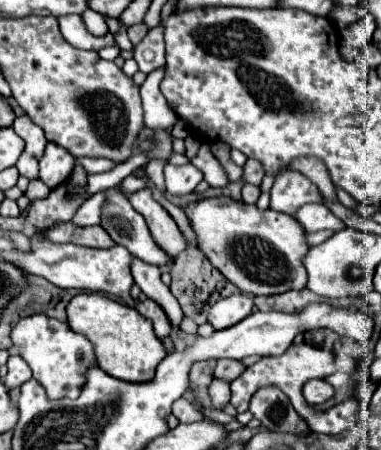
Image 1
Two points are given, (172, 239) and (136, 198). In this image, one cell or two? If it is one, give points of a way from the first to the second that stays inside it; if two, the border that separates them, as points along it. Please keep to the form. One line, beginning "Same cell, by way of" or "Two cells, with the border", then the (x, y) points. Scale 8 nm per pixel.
Same cell, by way of (156, 213)

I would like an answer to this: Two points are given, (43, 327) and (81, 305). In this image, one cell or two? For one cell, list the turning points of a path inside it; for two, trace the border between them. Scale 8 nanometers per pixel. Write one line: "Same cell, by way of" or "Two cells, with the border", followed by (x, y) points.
Two cells, with the border (67, 322), (67, 324), (76, 333), (81, 333), (82, 335), (84, 335), (84, 337), (87, 337), (94, 344), (95, 354), (97, 357), (97, 366)

